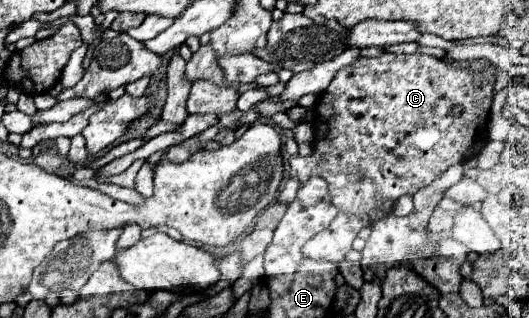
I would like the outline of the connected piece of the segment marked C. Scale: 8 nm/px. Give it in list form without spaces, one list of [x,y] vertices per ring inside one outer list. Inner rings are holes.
[[[382,54],[378,58],[358,58],[354,66],[344,66],[334,76],[334,82],[320,96],[332,96],[332,102],[318,102],[314,106],[314,142],[312,156],[292,156],[292,178],[300,178],[304,184],[310,176],[318,174],[328,182],[332,204],[338,208],[338,216],[332,224],[304,244],[302,254],[312,260],[344,260],[346,252],[352,248],[352,242],[360,228],[388,216],[394,208],[394,202],[404,194],[414,194],[418,188],[430,184],[448,166],[476,156],[486,144],[486,122],[494,98],[494,84],[498,70],[490,64],[484,70],[470,70],[472,60],[448,64],[446,60],[424,56],[424,54]],[[474,74],[486,74],[490,82],[474,82]]]

